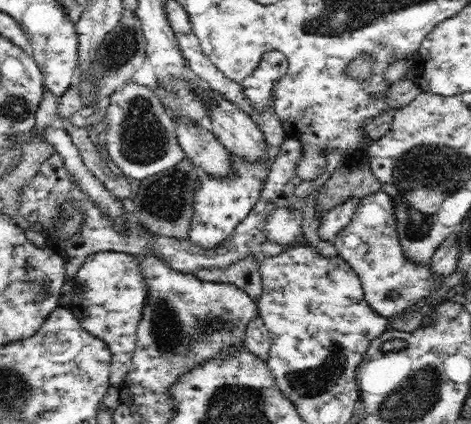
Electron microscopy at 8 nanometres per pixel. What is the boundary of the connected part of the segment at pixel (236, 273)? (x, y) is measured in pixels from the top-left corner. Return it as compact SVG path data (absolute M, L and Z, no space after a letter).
M248 253L248 257L220 269L196 269L193 275L199 277L202 282L230 283L242 288L255 301L262 295L262 277L260 274L262 258Z

